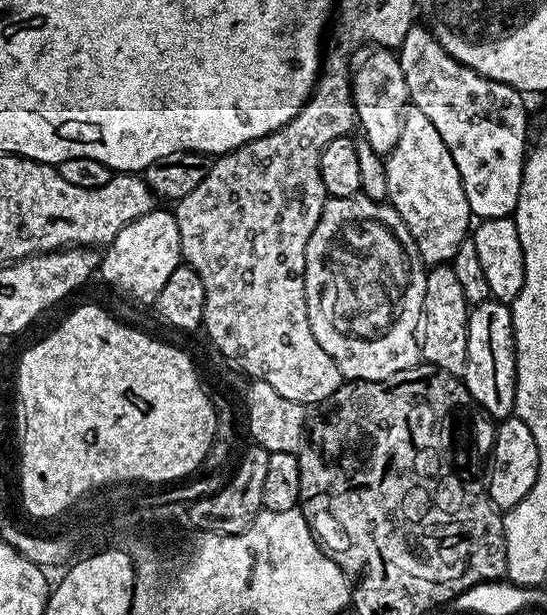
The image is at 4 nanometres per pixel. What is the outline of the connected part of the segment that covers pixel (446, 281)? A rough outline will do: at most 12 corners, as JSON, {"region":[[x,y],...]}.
{"region":[[451,264],[426,272],[420,356],[466,367],[469,312]]}

